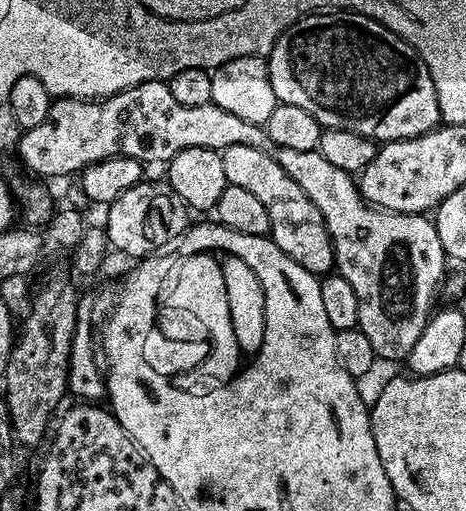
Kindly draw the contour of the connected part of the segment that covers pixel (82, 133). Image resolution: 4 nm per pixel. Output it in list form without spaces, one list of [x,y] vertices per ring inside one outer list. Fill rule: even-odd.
[[[163,80],[143,82],[139,86],[131,86],[105,100],[70,100],[68,98],[54,99],[53,105],[47,110],[47,118],[39,122],[39,126],[22,131],[21,141],[17,143],[16,155],[21,155],[21,164],[26,173],[37,178],[45,176],[69,176],[80,174],[85,168],[101,160],[114,156],[130,156],[140,160],[143,165],[156,161],[170,160],[179,154],[179,150],[188,148],[215,148],[227,146],[255,146],[263,150],[283,170],[287,170],[287,178],[293,179],[303,189],[303,194],[315,202],[319,214],[323,214],[327,230],[333,242],[333,258],[336,271],[351,287],[355,289],[355,298],[359,298],[359,318],[357,327],[367,334],[375,354],[382,361],[404,361],[411,354],[415,342],[423,334],[431,313],[434,311],[433,295],[439,292],[446,279],[445,264],[447,257],[439,242],[436,223],[428,215],[416,212],[388,212],[375,208],[361,196],[358,181],[347,170],[339,170],[339,166],[331,166],[321,151],[291,150],[291,146],[276,144],[262,125],[246,122],[228,110],[223,110],[214,104],[207,106],[183,106],[175,102],[168,83]]]

